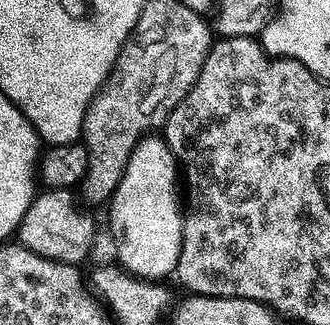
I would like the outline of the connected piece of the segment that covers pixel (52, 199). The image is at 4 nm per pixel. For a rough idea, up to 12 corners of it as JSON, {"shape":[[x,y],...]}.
{"shape":[[71,189],[42,192],[21,220],[20,244],[84,266],[97,221]]}

